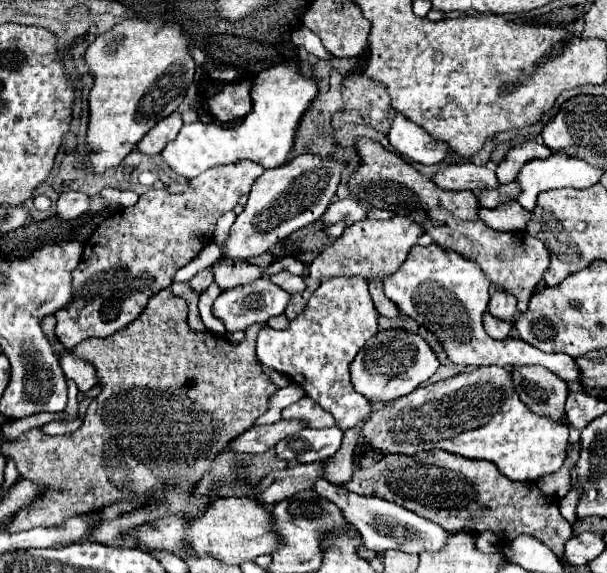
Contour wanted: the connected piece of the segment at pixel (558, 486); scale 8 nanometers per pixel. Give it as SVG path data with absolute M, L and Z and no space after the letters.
M574 445L574 449L568 453L566 461L564 461L564 467L552 475L546 475L544 479L538 479L540 481L540 487L546 495L554 495L556 499L562 499L566 493L568 493L568 487L570 487L570 467L576 465L576 455L578 455L578 449L580 445Z

